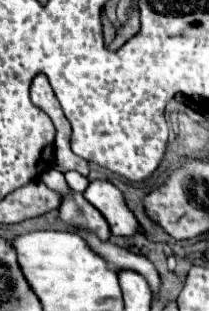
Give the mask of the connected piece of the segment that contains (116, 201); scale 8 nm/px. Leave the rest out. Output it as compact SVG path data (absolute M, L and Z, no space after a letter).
M102 179L90 181L84 191L84 197L104 215L104 219L108 221L112 229L112 235L130 237L130 235L140 233L138 229L140 223L136 215L126 205L122 191L110 181L102 181Z

